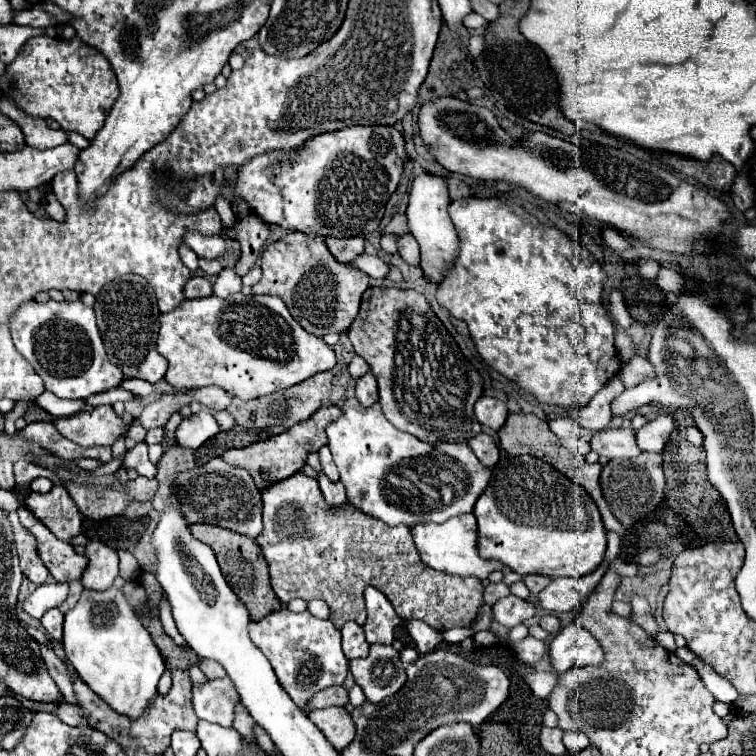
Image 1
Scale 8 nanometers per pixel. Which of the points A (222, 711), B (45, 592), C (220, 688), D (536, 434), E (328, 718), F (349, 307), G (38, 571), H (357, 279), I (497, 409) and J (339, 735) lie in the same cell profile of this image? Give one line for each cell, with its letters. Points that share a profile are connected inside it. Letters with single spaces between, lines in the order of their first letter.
A C
B
D
E J
F H
G
I

